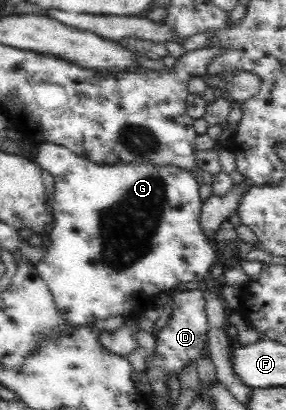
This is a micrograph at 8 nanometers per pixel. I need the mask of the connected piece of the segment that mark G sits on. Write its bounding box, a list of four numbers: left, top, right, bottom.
[33,142,215,326]

